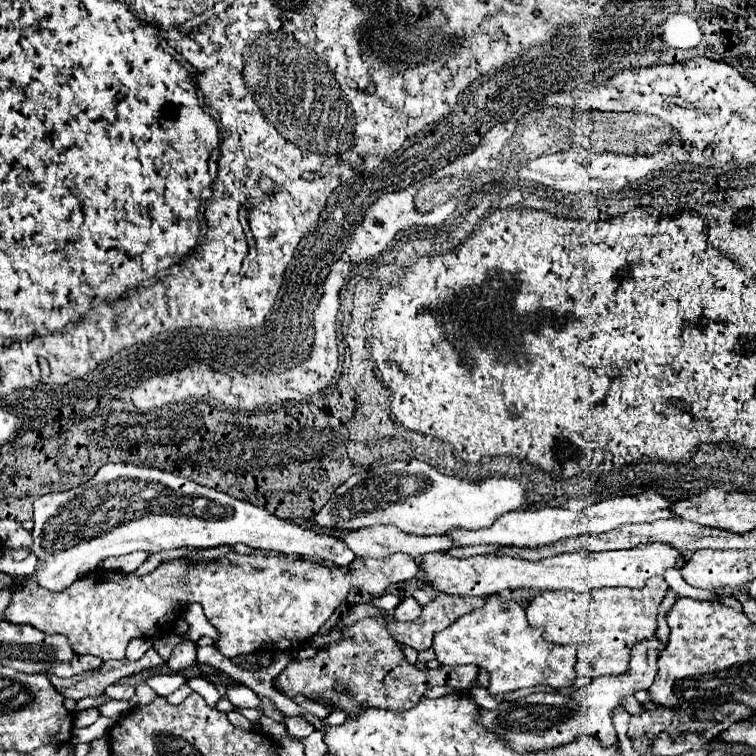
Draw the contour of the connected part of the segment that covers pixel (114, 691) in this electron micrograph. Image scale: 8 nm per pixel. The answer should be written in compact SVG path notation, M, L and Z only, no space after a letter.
M117 683L117 685L111 685L111 687L107 687L105 689L105 693L111 697L111 699L131 699L131 695L135 693L135 687L131 687L131 685L121 685L121 683Z

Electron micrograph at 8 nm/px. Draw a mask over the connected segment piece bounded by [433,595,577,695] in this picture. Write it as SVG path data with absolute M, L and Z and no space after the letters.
M495 595L487 597L487 603L481 609L475 609L473 613L463 615L455 625L447 627L443 633L435 635L433 649L437 655L437 661L441 665L465 665L473 663L481 669L489 671L489 693L491 695L503 695L509 691L517 691L523 687L535 687L535 685L549 685L549 687L567 687L575 681L575 645L551 645L543 641L539 629L531 629L525 619L525 611L515 601L499 601Z

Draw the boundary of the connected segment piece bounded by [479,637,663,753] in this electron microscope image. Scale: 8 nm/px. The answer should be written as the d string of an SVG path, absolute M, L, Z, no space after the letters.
M651 637L651 641L641 641L639 645L635 645L631 653L631 667L627 673L619 677L595 677L589 681L585 689L577 689L569 695L533 693L515 701L503 701L493 711L483 709L479 721L487 725L493 733L503 737L511 745L511 749L521 753L563 745L583 733L599 737L603 745L615 745L617 733L613 727L611 713L613 709L621 707L621 699L627 699L637 691L641 689L645 691L653 685L653 679L657 673L657 657L661 651L663 651L663 645L655 637Z

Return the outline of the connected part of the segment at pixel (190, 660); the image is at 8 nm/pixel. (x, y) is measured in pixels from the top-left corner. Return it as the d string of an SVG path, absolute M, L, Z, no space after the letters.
M181 641L173 653L171 653L171 659L167 661L167 667L171 673L181 673L185 671L187 667L195 665L195 649L197 645L191 643L191 641Z

